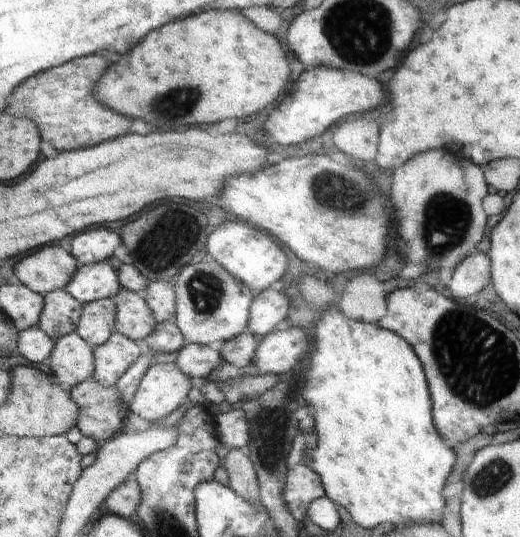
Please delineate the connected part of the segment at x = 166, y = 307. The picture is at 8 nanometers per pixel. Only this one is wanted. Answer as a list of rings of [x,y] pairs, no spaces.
[[[165,280],[149,281],[145,301],[156,322],[173,322],[175,319],[176,293],[174,284]]]

